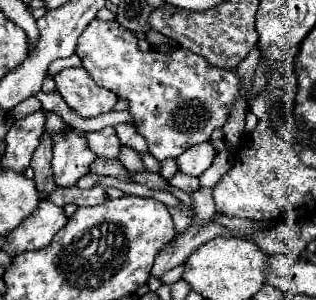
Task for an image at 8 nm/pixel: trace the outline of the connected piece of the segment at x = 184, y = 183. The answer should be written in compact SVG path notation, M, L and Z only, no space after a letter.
M178 173L172 177L172 185L182 189L182 191L188 191L188 193L194 193L194 191L200 189L200 183L198 183L196 177L188 177L188 175L184 177L184 175L178 175Z

